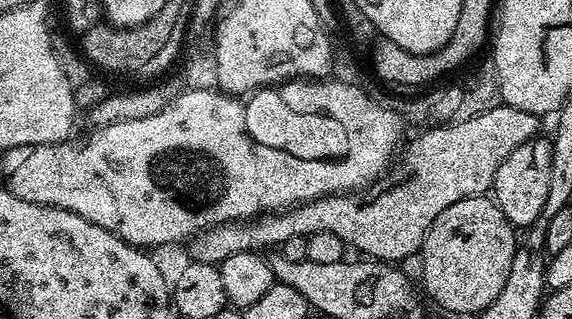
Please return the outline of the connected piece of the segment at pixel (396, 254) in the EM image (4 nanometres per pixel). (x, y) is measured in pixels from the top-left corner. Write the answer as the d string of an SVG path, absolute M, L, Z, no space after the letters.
M501 103L496 105L492 110L488 110L484 114L476 114L476 118L468 118L468 122L456 122L455 124L445 124L439 128L427 128L417 133L418 137L407 146L406 149L401 149L400 155L397 157L396 163L377 181L376 186L370 186L362 190L355 190L353 192L340 192L336 196L322 196L319 200L310 200L306 204L295 204L292 208L287 208L277 214L262 214L262 224L258 224L258 228L242 228L242 232L238 232L238 244L242 244L242 252L251 250L266 250L269 244L280 246L288 238L293 236L311 236L314 232L327 232L328 234L336 234L336 238L340 238L343 245L355 248L355 253L361 254L366 258L373 258L383 262L402 262L398 260L406 260L410 255L421 253L422 243L428 234L428 230L432 226L432 222L436 222L436 218L440 214L444 214L444 210L448 210L448 206L453 206L455 202L460 202L464 198L472 198L473 196L480 196L489 193L494 186L494 179L496 178L496 170L500 170L500 162L504 162L504 158L508 158L508 154L512 154L512 150L516 150L516 146L520 146L524 142L535 139L539 135L538 124L540 124L539 117L528 114L524 110L516 110L512 106Z

